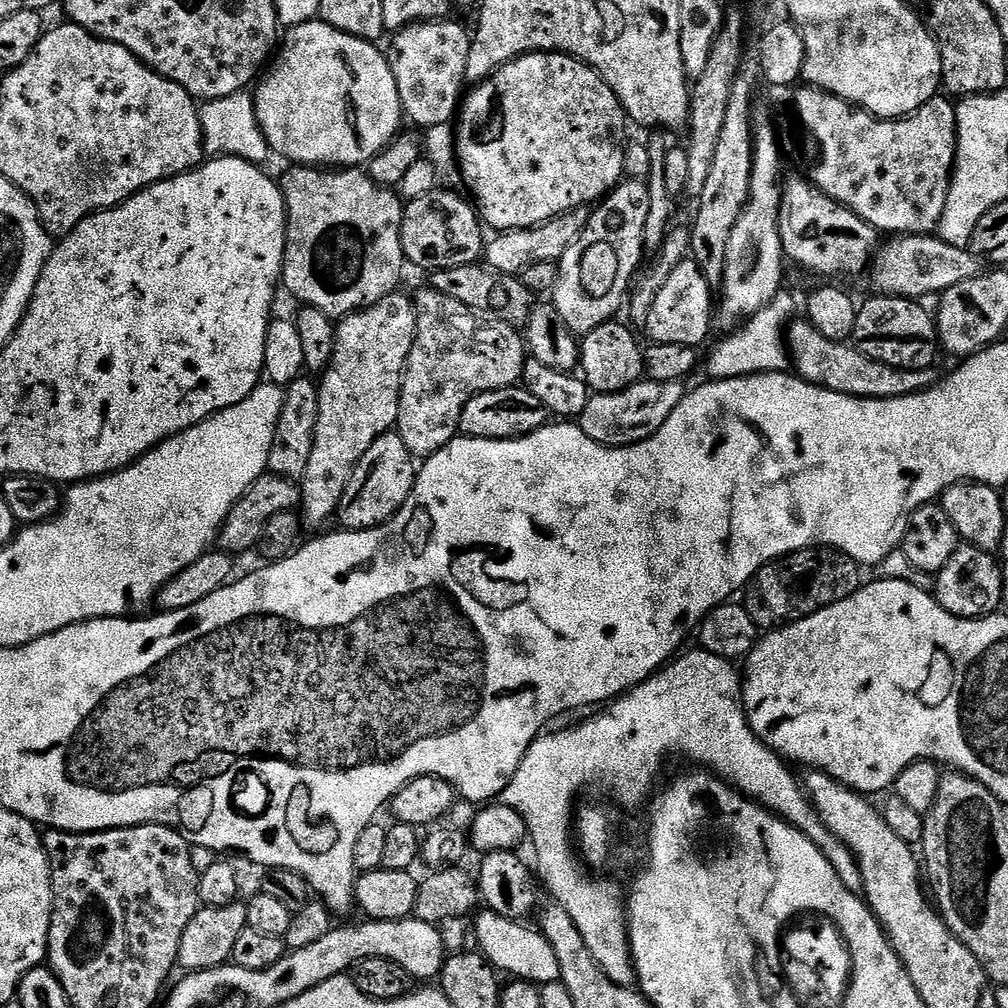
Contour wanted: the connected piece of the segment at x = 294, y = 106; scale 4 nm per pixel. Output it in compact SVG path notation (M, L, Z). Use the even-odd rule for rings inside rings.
M319 18L289 27L284 33L275 57L276 65L274 60L267 69L268 77L266 72L254 88L256 117L269 149L275 155L277 152L292 160L288 162L296 166L367 165L401 131L400 95L387 55L379 52L375 43L359 40L357 36L346 34Z

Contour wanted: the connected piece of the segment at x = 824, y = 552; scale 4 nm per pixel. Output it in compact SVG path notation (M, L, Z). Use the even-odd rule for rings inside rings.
M805 548L803 552L763 564L743 589L742 603L750 618L754 618L757 629L775 630L859 592L862 587L860 572L861 565L835 548Z

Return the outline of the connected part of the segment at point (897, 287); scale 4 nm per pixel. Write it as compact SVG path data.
M900 234L888 245L881 247L874 257L872 276L876 279L875 291L889 296L905 298L924 298L931 292L942 294L966 278L979 276L982 271L982 260L969 251L967 247L948 245L936 234Z

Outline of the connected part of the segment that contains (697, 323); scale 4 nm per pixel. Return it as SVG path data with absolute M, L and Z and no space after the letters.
M681 259L672 267L672 273L658 290L648 311L646 327L652 344L687 344L700 346L708 336L708 327L714 324L712 288L704 272L692 260Z

